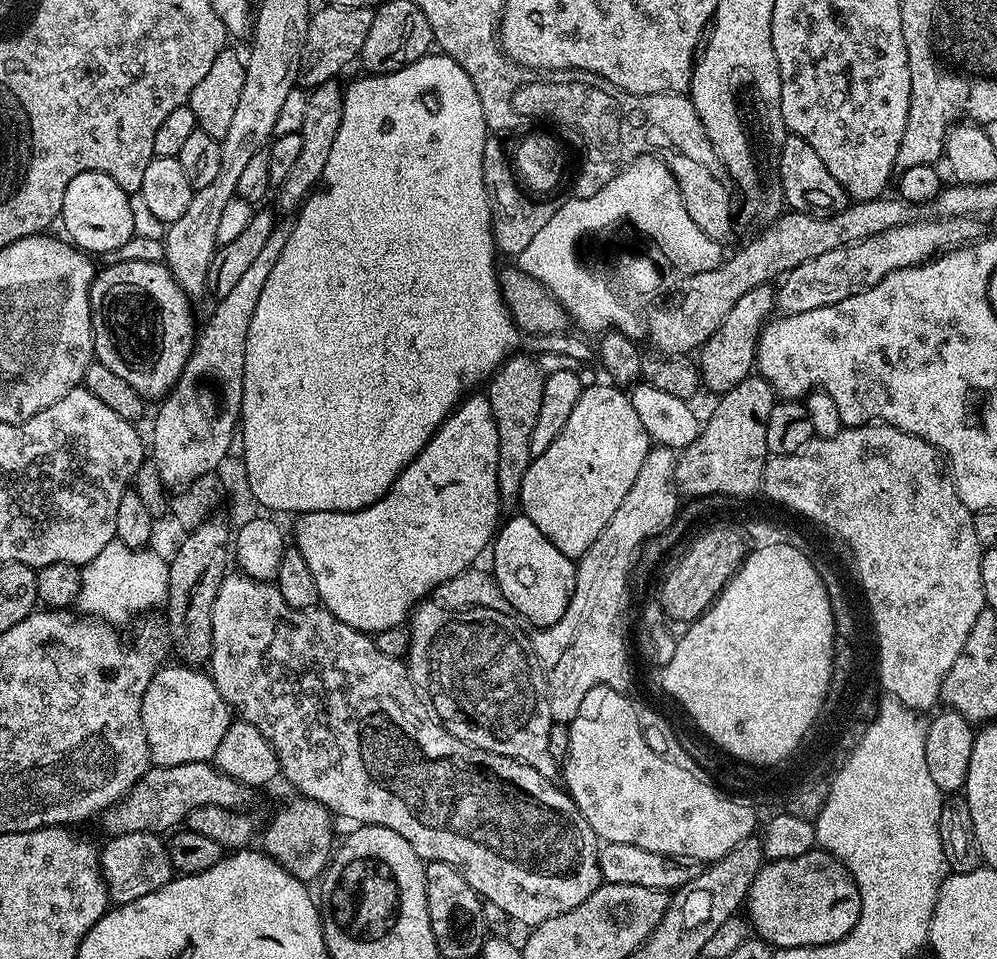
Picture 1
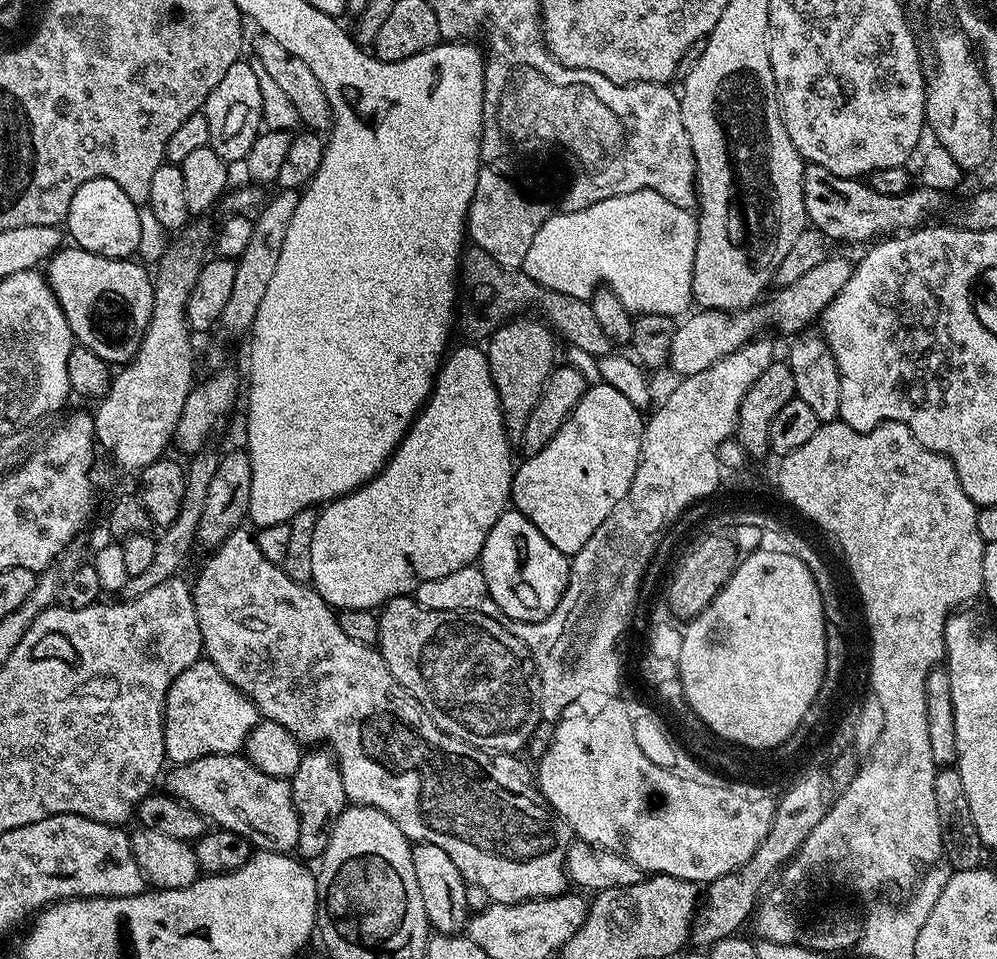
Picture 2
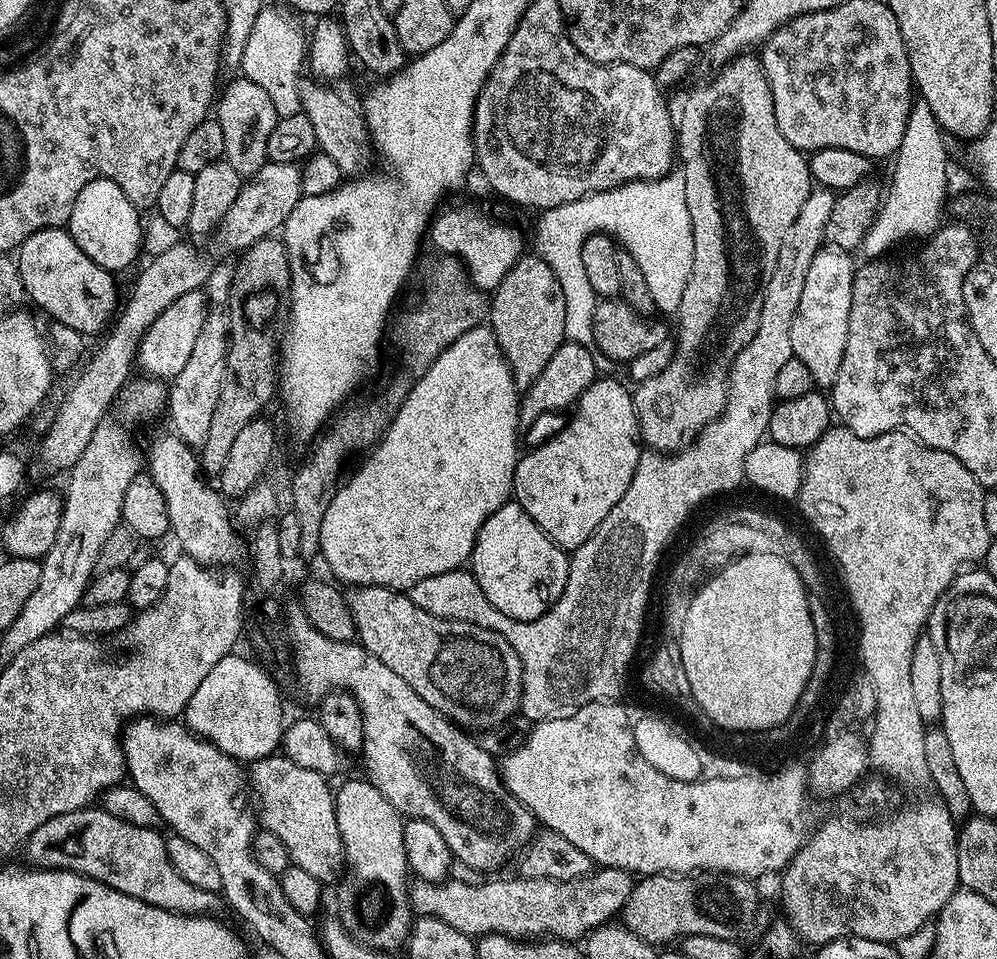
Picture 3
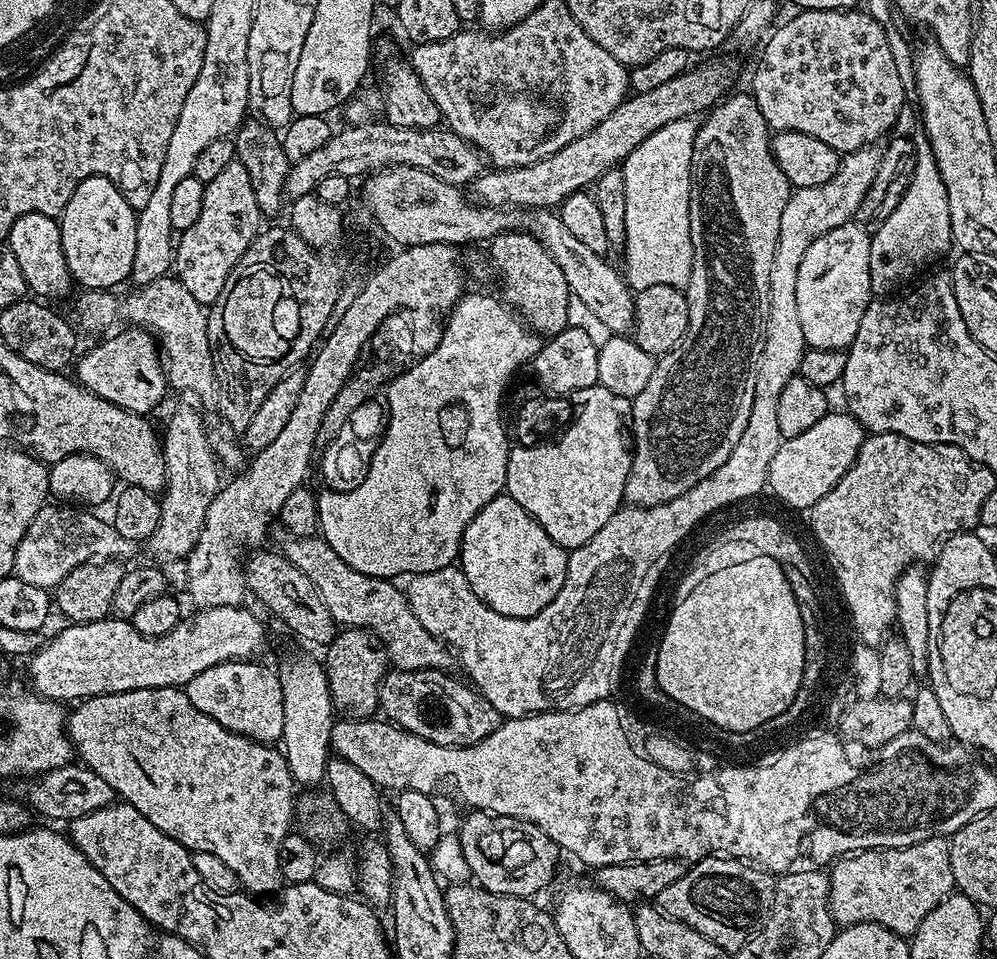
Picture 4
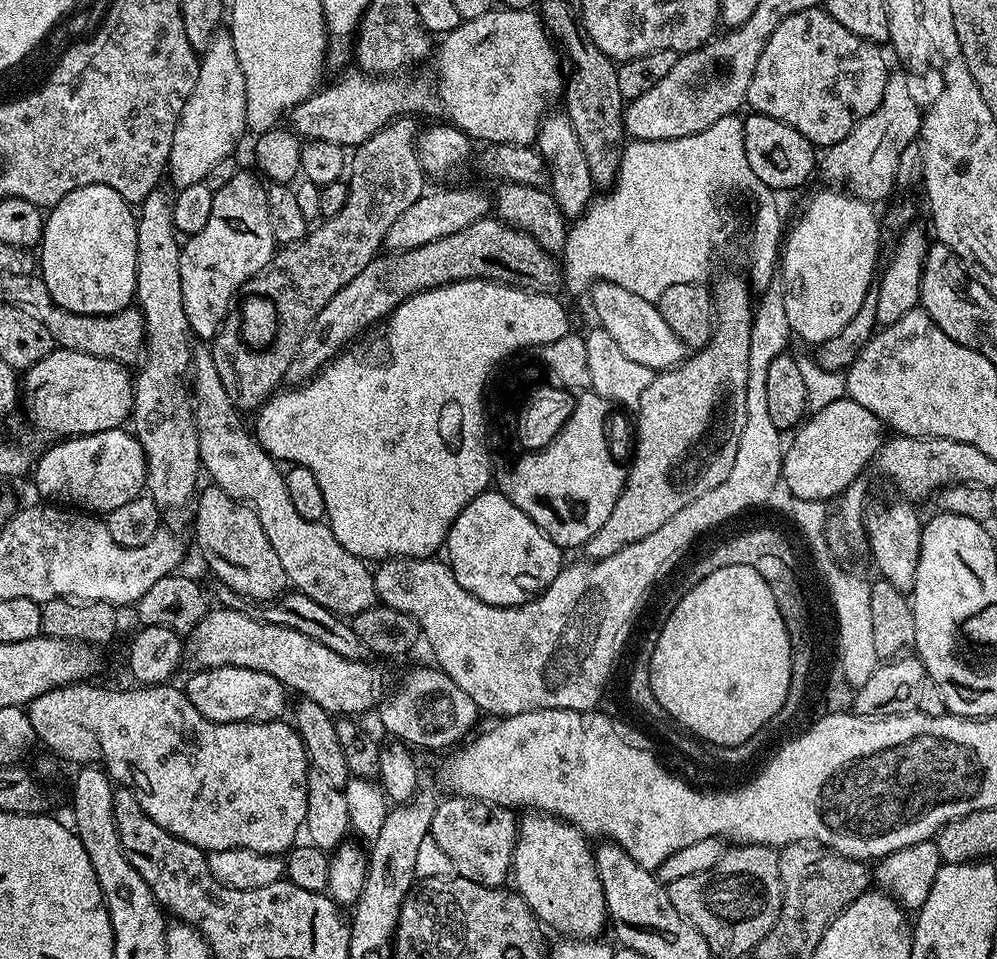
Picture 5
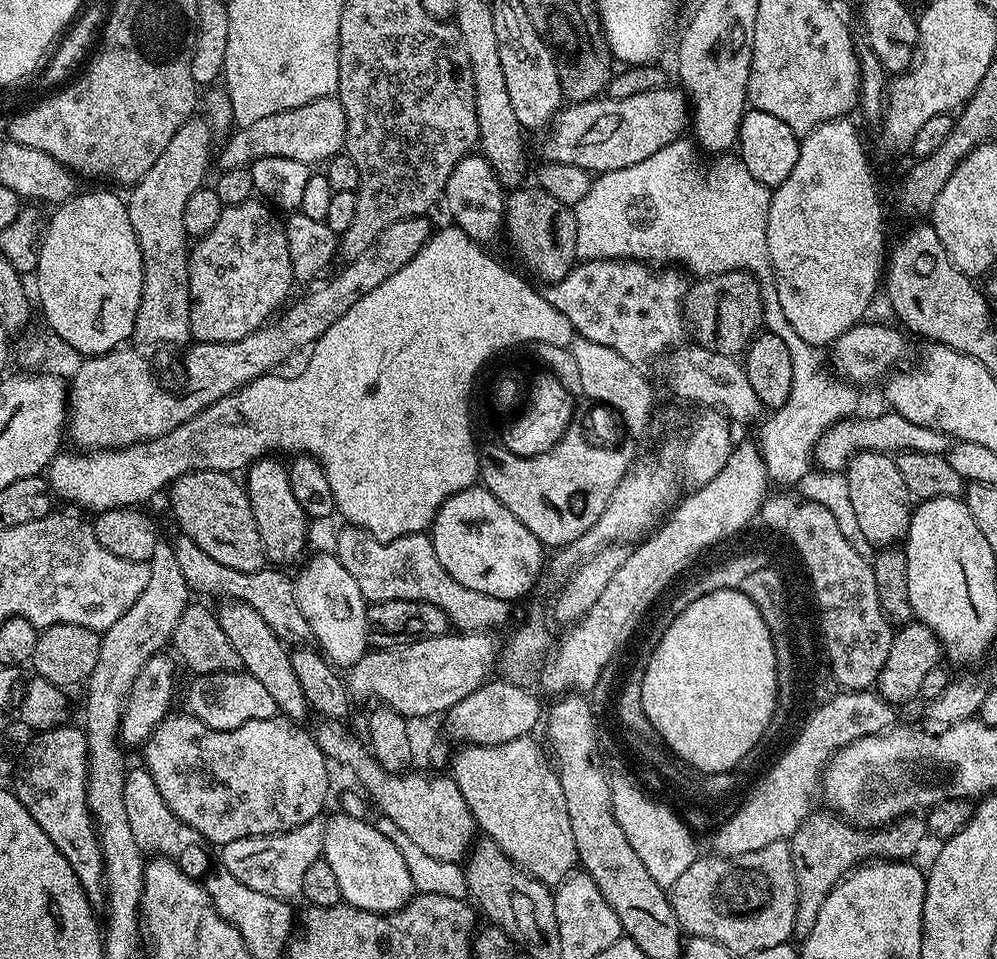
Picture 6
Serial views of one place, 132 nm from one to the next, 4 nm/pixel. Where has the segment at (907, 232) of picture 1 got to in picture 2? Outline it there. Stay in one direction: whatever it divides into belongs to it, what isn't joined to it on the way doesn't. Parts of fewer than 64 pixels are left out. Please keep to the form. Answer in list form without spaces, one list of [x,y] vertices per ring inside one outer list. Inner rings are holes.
[[[836,254],[829,255],[826,262],[814,266],[798,282],[790,282],[790,286],[779,289],[769,304],[757,303],[744,309],[743,312],[710,312],[696,310],[685,315],[676,325],[674,342],[670,342],[670,354],[667,367],[677,372],[677,377],[683,378],[690,374],[698,374],[698,370],[706,370],[706,366],[714,366],[714,362],[721,360],[726,354],[734,354],[743,344],[748,344],[761,335],[763,328],[773,324],[780,332],[801,333],[811,319],[819,317],[824,307],[831,302],[846,286],[854,267],[850,259],[843,260]]]

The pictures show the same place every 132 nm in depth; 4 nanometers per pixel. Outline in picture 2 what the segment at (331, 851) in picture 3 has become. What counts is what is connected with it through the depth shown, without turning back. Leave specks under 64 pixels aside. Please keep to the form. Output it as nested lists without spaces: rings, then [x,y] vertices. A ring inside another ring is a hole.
[[[214,754],[185,764],[177,764],[167,769],[162,784],[168,787],[165,788],[167,795],[176,797],[183,804],[189,804],[217,828],[240,832],[249,838],[260,836],[261,842],[264,843],[261,845],[274,852],[288,854],[296,848],[300,823],[292,801],[291,783],[285,777],[264,774],[262,770],[258,770],[258,766],[251,764],[247,756],[243,754]]]

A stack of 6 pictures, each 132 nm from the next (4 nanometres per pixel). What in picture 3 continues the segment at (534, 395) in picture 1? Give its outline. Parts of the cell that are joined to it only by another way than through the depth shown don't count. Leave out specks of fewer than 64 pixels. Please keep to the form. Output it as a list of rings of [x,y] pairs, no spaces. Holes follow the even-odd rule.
[[[525,254],[495,285],[496,293],[491,293],[487,323],[510,366],[512,377],[519,391],[529,388],[542,374],[546,362],[554,355],[554,350],[566,342],[568,332],[568,308],[570,302],[558,286],[558,278],[542,257]]]

